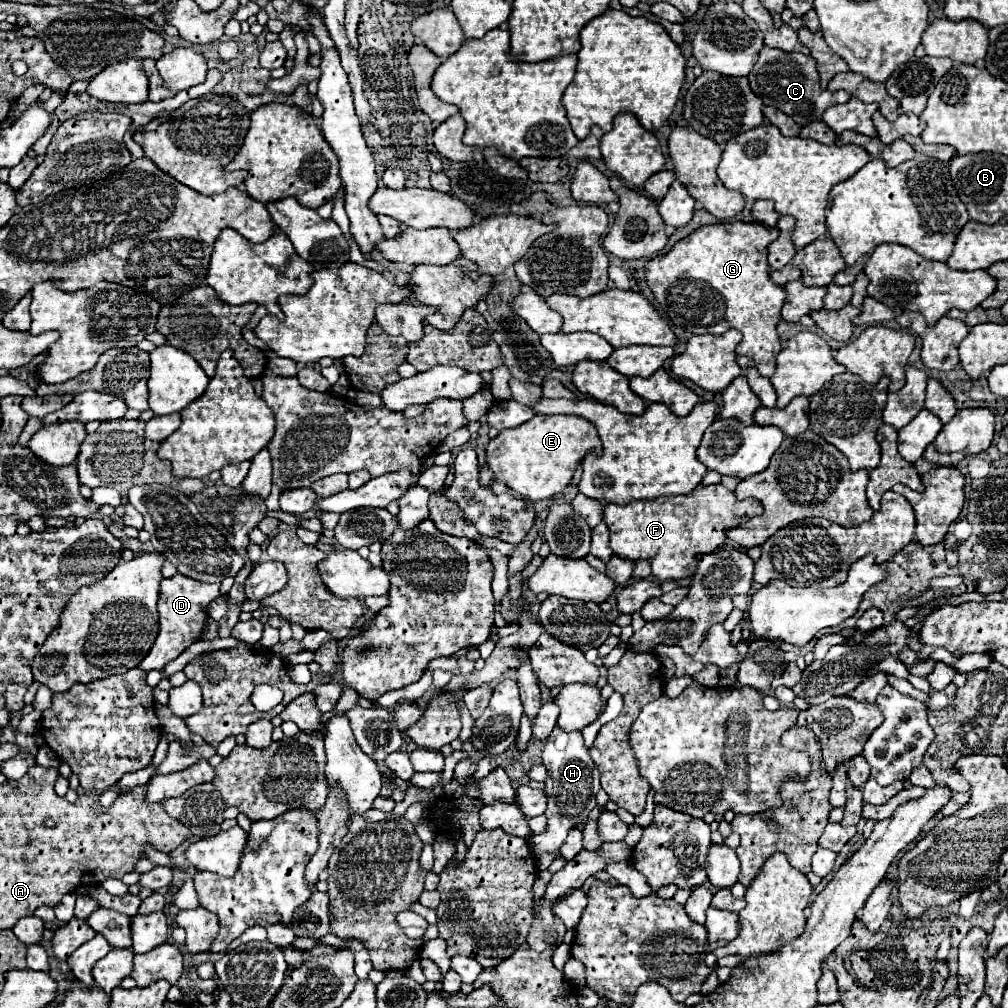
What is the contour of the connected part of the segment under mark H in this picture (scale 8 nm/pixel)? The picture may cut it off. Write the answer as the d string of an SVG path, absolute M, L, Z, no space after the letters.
M554 728L548 742L544 744L542 750L542 760L544 766L548 768L548 778L546 778L546 798L548 798L548 808L546 808L546 830L542 834L534 834L530 838L530 850L532 852L550 852L560 858L560 846L568 834L570 828L580 824L580 820L586 820L590 810L596 806L596 794L600 790L600 774L584 748L584 740L580 732L564 732L560 728Z

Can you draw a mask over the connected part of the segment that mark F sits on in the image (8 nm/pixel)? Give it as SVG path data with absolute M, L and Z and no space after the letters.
M700 484L686 496L636 500L626 506L604 506L604 522L610 530L610 548L614 550L614 554L632 562L648 560L652 564L652 574L660 582L690 578L696 570L698 554L718 550L726 542L726 528L738 526L740 522L758 514L762 514L760 502L756 502L754 498L738 500L734 492L730 492L722 484Z

